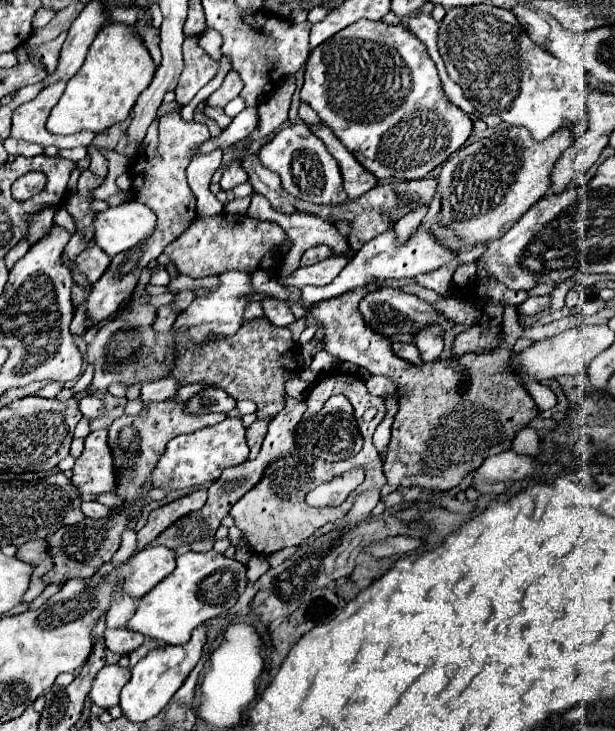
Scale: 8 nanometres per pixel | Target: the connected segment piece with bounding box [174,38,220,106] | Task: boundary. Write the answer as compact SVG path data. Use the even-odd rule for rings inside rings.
M192 38L184 40L184 70L180 76L180 82L176 86L176 102L188 104L196 92L208 84L220 70L220 62L212 60Z

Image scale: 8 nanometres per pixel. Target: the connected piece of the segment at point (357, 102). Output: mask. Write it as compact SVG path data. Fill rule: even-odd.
M362 18L322 42L308 56L300 98L310 104L318 118L354 154L354 158L380 180L424 178L436 166L444 164L472 134L472 120L468 114L446 100L426 46L402 24L390 26L382 20L372 22Z

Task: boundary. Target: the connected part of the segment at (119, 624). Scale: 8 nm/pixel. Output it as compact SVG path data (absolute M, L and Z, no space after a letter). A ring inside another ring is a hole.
M116 592L114 596L114 604L110 606L110 610L106 612L106 628L126 628L128 620L134 616L136 612L136 600L132 600L126 594Z

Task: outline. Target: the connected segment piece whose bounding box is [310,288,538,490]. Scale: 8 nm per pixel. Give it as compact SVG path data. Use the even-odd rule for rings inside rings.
M354 288L342 296L316 302L310 308L310 314L326 330L322 344L328 354L352 362L360 368L366 368L368 372L374 372L378 376L390 378L400 392L400 406L394 416L392 438L388 442L386 456L384 456L384 476L388 484L398 488L400 486L424 486L430 490L456 488L472 468L478 468L482 464L482 460L490 454L490 450L494 450L494 454L508 450L516 432L522 430L522 426L528 424L538 414L532 396L522 386L522 378L514 374L514 370L510 368L512 346L524 334L524 328L518 320L518 310L516 306L508 306L504 310L502 322L504 346L500 350L494 350L490 354L464 354L458 360L436 360L436 362L412 364L404 358L398 358L390 350L388 338L378 336L376 332L370 332L370 328L366 328L358 312L358 302L362 296L364 296L364 288Z

